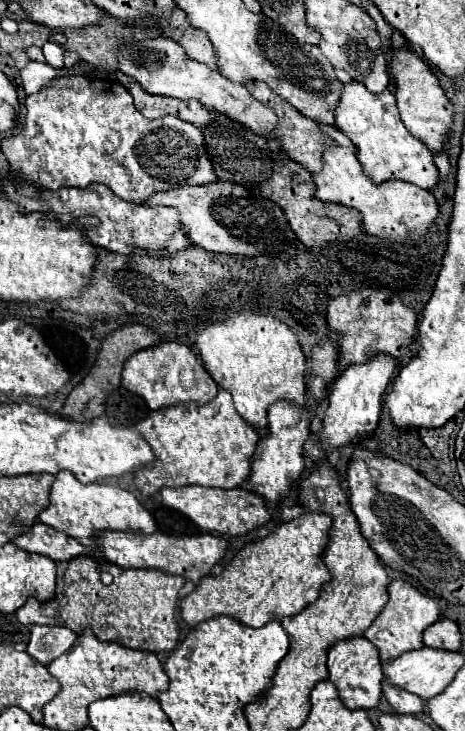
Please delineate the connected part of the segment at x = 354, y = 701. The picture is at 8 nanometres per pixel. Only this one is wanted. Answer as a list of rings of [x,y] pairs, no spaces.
[[[354,636],[342,642],[336,642],[330,650],[328,650],[328,672],[330,672],[330,680],[336,684],[338,694],[342,698],[342,702],[350,708],[374,708],[380,702],[380,694],[382,694],[382,660],[378,656],[378,648],[366,640],[364,636]]]

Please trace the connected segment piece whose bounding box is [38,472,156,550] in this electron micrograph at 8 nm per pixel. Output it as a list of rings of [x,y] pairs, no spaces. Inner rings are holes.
[[[58,472],[56,480],[50,490],[50,504],[46,510],[40,512],[38,520],[54,530],[66,532],[68,536],[76,538],[86,550],[94,550],[94,538],[98,532],[104,530],[118,530],[118,532],[144,532],[154,534],[156,522],[150,512],[136,500],[134,494],[112,486],[112,484],[82,484],[70,472]]]

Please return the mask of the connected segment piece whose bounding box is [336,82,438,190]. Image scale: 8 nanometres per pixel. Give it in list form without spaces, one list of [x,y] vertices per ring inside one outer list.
[[[360,82],[346,84],[336,108],[336,128],[354,142],[364,172],[376,184],[386,180],[404,180],[426,190],[432,190],[438,184],[438,168],[430,150],[418,138],[410,136],[398,116],[396,98],[390,90],[372,96],[372,92],[368,92],[368,88]]]

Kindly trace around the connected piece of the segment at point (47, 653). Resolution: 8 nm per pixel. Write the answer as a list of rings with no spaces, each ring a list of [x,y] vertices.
[[[32,626],[30,632],[32,634],[26,652],[44,666],[68,652],[78,638],[76,632],[64,626]]]

